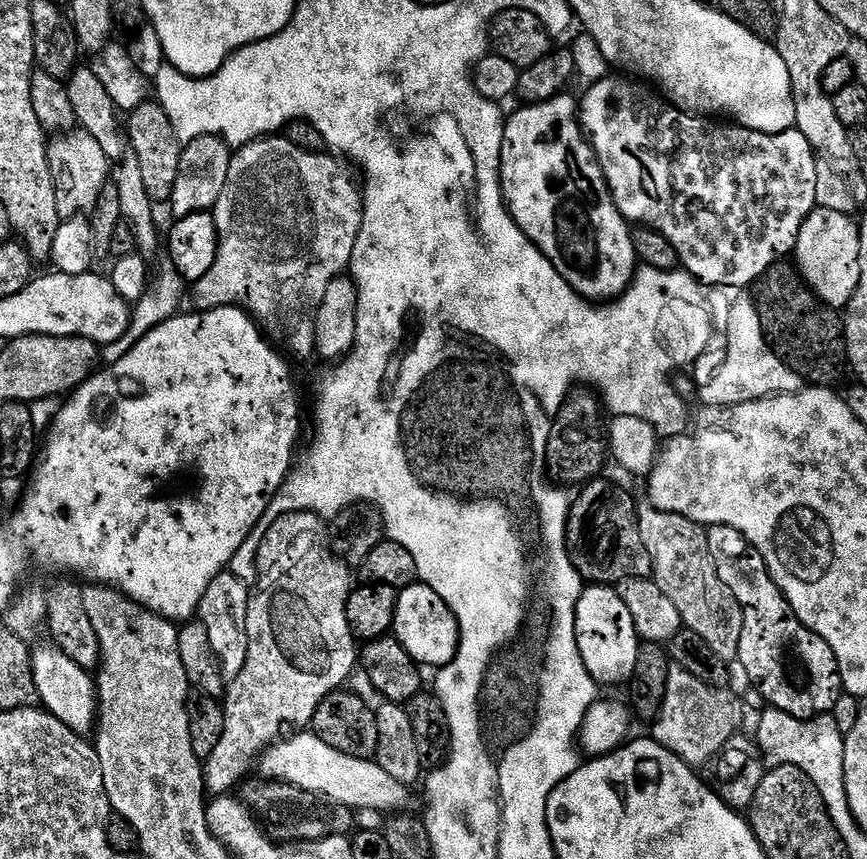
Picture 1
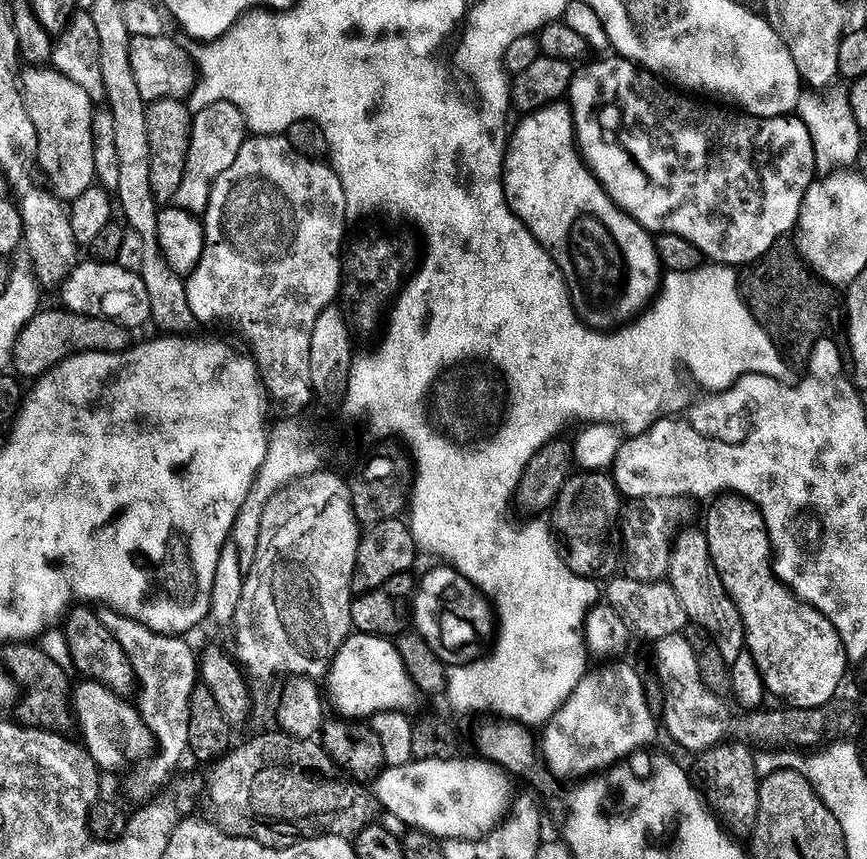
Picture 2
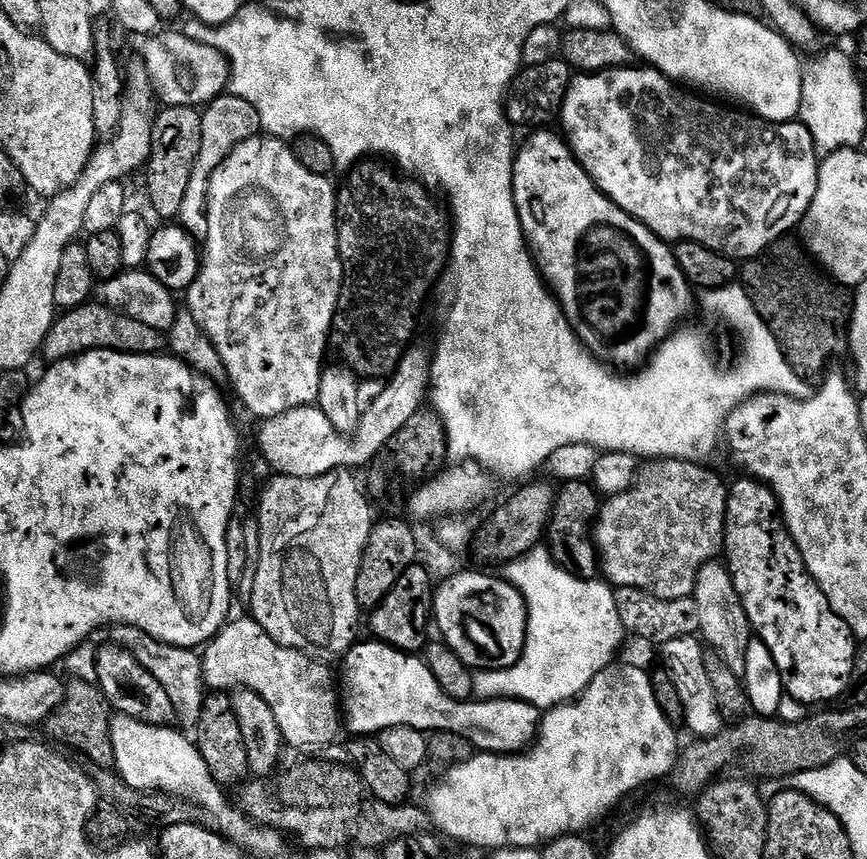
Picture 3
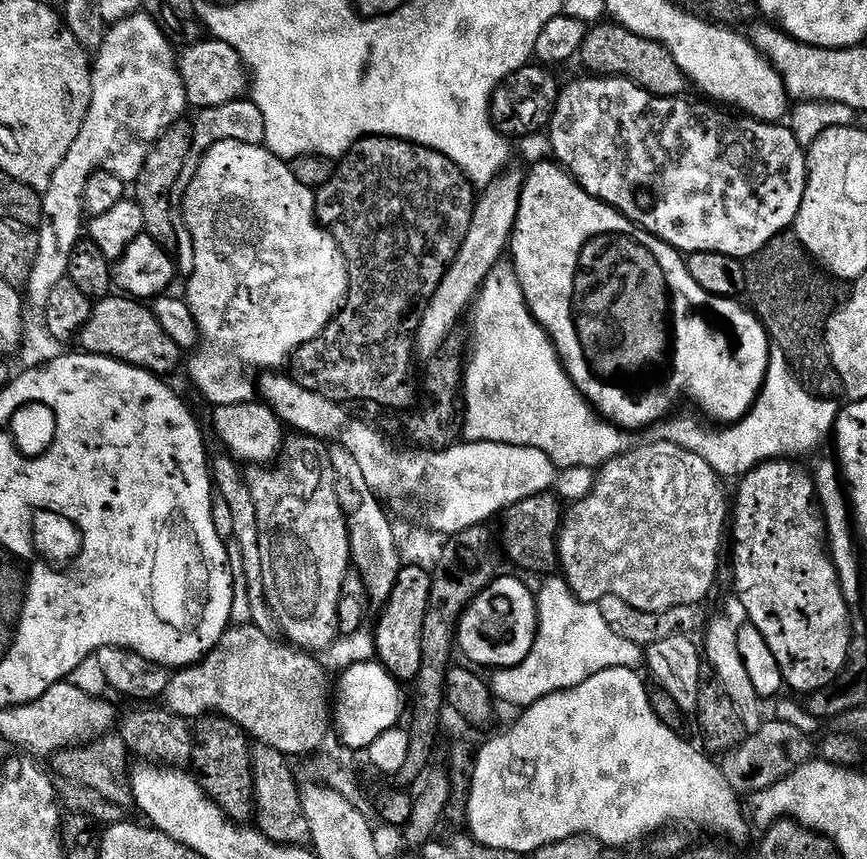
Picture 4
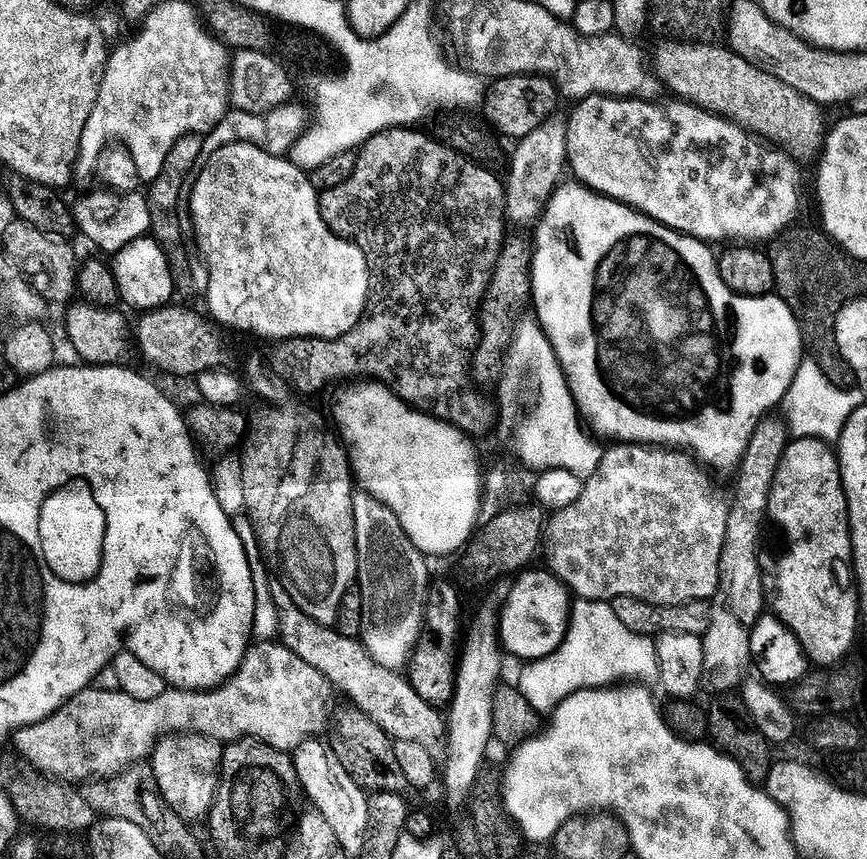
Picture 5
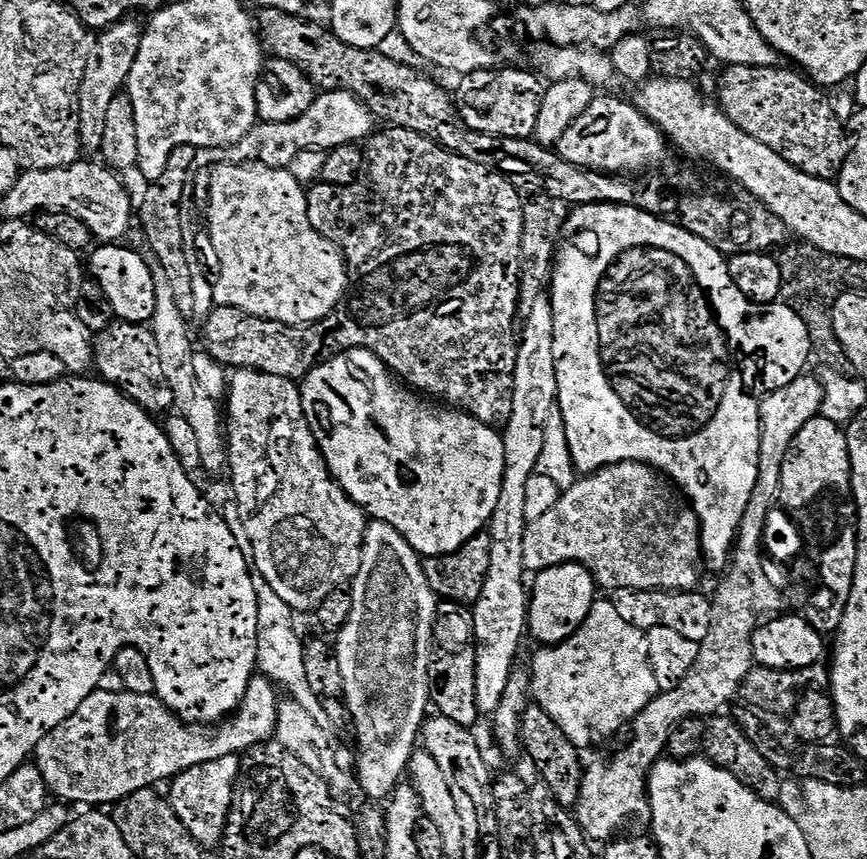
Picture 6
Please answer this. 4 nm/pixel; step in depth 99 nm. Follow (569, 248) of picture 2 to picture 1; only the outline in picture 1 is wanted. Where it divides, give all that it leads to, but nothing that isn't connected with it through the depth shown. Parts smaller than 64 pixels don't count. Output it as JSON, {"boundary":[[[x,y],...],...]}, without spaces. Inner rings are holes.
{"boundary":[[[561,94],[541,104],[524,104],[507,117],[500,151],[500,183],[504,185],[504,203],[516,224],[568,284],[585,300],[609,302],[628,291],[638,271],[633,229],[618,210],[609,188],[606,196],[584,196],[584,170],[604,171],[582,127],[577,97],[568,95]]]}

